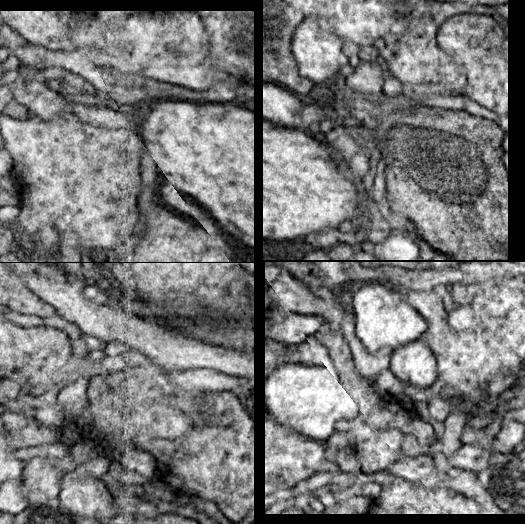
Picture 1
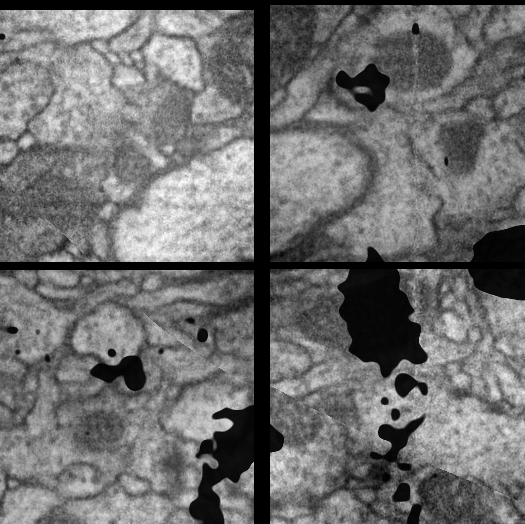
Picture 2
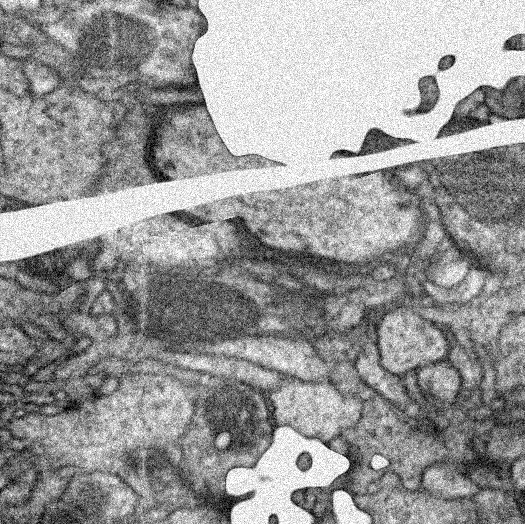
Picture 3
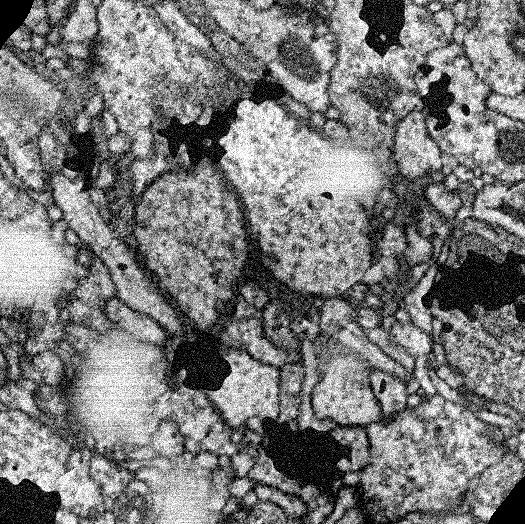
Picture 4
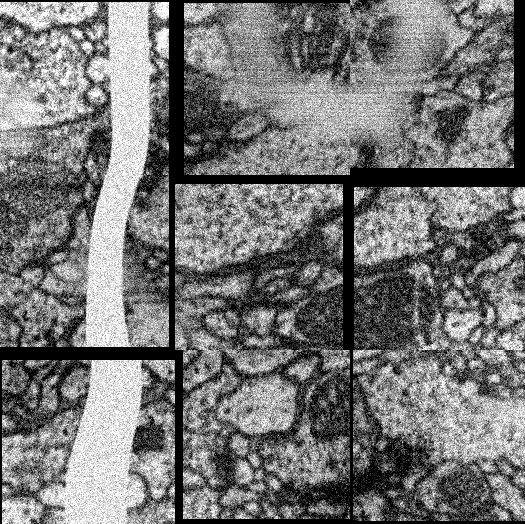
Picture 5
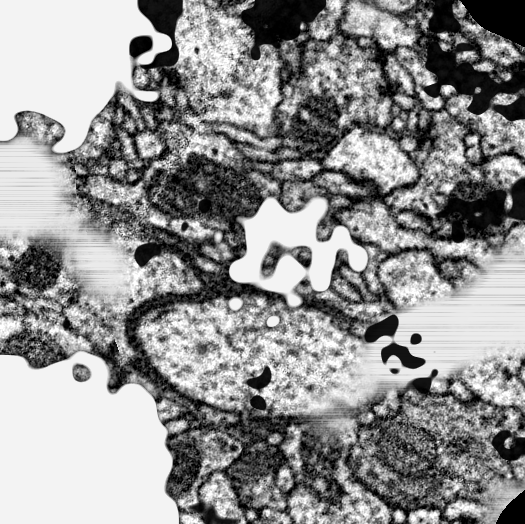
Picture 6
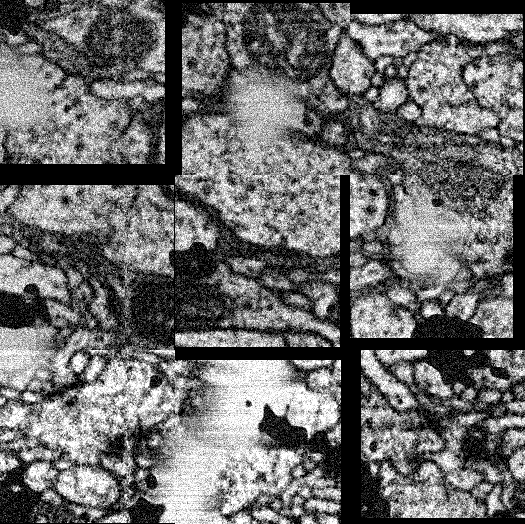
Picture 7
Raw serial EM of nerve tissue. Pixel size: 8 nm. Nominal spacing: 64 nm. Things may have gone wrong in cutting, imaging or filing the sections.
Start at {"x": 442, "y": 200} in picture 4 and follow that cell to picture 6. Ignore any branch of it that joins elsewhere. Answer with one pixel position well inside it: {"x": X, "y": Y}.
{"x": 279, "y": 522}

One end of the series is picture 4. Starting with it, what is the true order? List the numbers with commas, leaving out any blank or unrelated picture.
4, 1, 7, 3, 5, 2, 6

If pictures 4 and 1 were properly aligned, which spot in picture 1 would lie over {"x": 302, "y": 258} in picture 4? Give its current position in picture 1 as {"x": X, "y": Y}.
{"x": 273, "y": 208}

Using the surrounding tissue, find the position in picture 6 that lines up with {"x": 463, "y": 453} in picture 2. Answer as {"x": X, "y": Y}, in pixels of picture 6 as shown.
{"x": 201, "y": 28}

